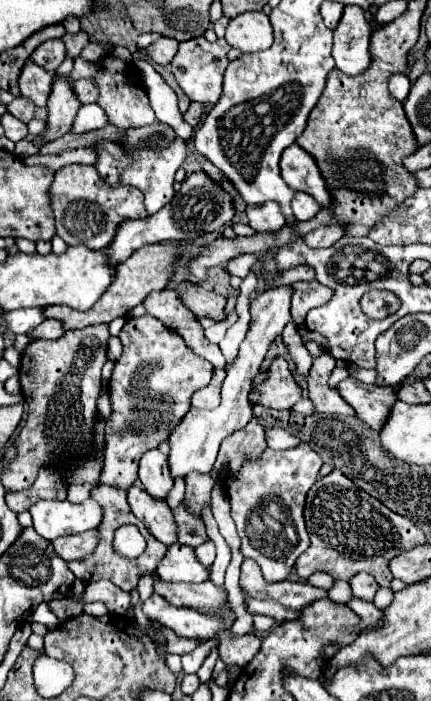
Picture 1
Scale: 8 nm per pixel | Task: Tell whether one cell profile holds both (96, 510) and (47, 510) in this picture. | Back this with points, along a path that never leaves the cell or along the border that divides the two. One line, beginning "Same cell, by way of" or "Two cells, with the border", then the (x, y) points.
Same cell, by way of (69, 512)

